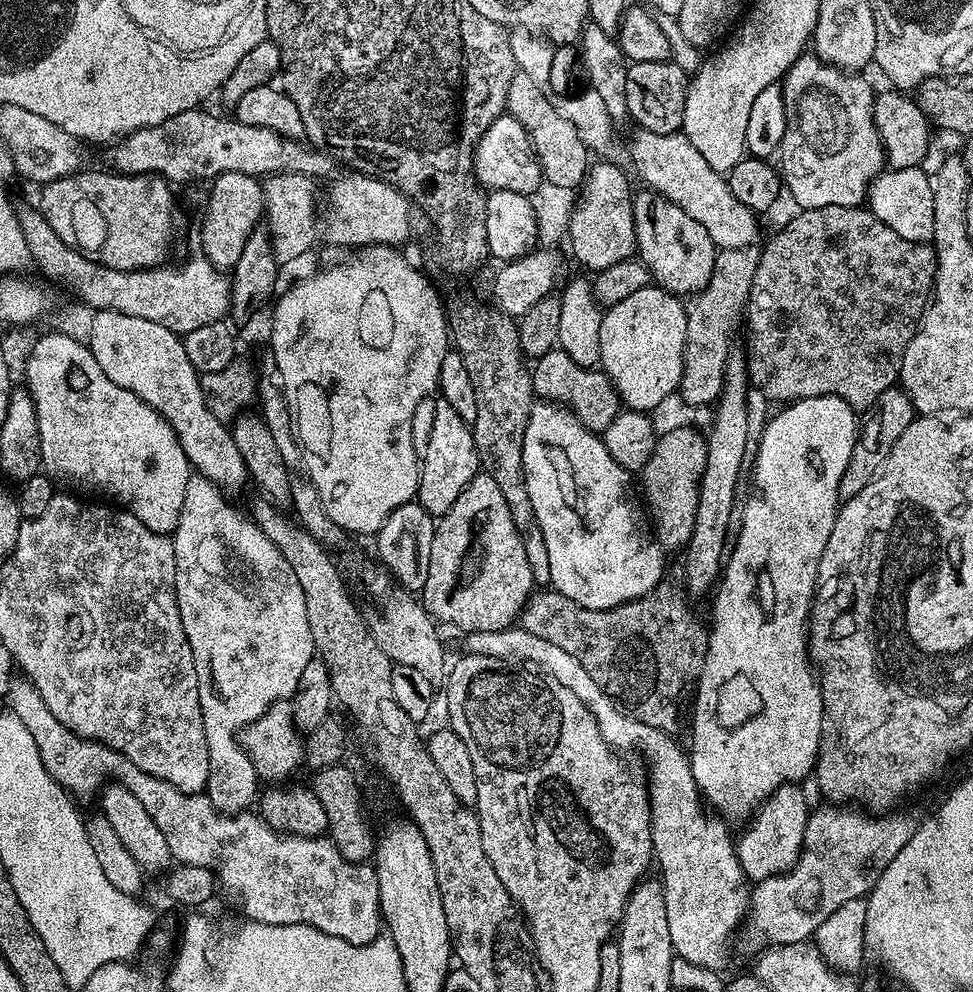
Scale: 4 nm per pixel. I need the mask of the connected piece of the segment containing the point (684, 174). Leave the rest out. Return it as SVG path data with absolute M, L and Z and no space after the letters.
M645 128L636 130L632 141L628 144L628 160L632 163L631 171L634 174L636 171L637 176L644 183L641 185L645 189L665 196L667 200L674 202L674 206L682 206L682 210L686 210L686 214L690 214L690 218L694 218L694 222L700 223L706 229L706 234L710 234L717 249L751 248L757 243L756 239L760 236L760 228L756 225L757 213L742 206L742 202L738 202L738 198L734 198L727 179L721 173L716 172L714 166L710 166L710 162L706 162L706 158L702 158L702 154L698 154L698 150L694 150L694 142L685 138L683 131L654 134Z

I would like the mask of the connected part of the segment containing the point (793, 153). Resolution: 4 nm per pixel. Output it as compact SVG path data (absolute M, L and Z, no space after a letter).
M815 54L800 55L784 76L782 87L786 102L786 134L780 143L778 171L787 195L789 192L796 199L797 209L818 206L861 207L865 203L869 186L885 171L884 147L874 126L874 91L860 76L863 75L825 64Z

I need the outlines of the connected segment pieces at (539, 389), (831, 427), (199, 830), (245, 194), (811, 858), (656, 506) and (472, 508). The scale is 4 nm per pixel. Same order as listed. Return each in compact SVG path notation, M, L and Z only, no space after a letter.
M559 346L539 356L533 364L536 364L531 365L530 368L533 393L541 401L561 404L564 408L569 408L578 418L578 422L586 426L586 430L597 434L604 433L610 422L614 422L614 418L622 410L620 396L608 375L599 367L578 366L578 362L574 362L574 358L570 358Z
M815 396L805 400L793 400L781 408L784 409L765 426L764 433L760 436L760 445L756 448L756 480L764 484L764 489L761 490L757 500L750 501L744 508L744 525L741 526L740 533L736 536L736 549L733 550L732 557L730 557L731 552L727 557L722 568L722 579L714 592L716 601L712 604L708 653L700 671L698 681L700 693L697 694L696 705L692 708L690 759L694 782L700 788L701 797L706 801L707 807L729 821L740 819L743 821L751 817L756 809L768 797L773 796L783 784L800 784L807 776L809 779L816 767L816 755L820 752L822 694L812 658L808 655L808 618L812 614L812 598L816 595L816 575L822 558L822 550L826 550L826 542L830 542L830 530L834 530L838 505L841 503L838 482L842 482L842 474L846 474L850 454L856 445L858 414L846 401L837 396Z
M206 794L193 795L191 800L193 808L188 804L176 808L177 826L188 828L187 863L214 870L215 883L228 891L229 898L245 912L248 920L263 924L308 924L334 938L361 946L381 935L378 874L371 863L355 864L342 858L327 835L288 836L272 829L255 811L220 812Z
M221 174L211 181L204 221L200 224L200 248L205 260L221 270L230 270L242 258L246 238L259 227L264 216L264 185L250 174Z
M824 806L811 813L804 831L804 848L798 862L788 872L759 881L751 889L748 915L742 921L744 948L748 952L763 953L781 944L803 944L811 941L822 922L851 899L867 897L878 882L882 870L894 862L898 850L910 842L916 832L917 821L912 821L904 812L892 812L889 816L855 812L852 806Z
M676 428L673 432L668 432L659 437L656 442L656 449L654 454L650 454L650 462L646 462L642 473L642 479L644 479L644 496L642 492L642 500L646 505L647 515L650 517L650 523L652 526L652 531L656 534L656 541L659 542L661 548L665 550L671 550L671 548L683 549L687 545L688 540L691 538L691 532L694 530L695 522L695 512L698 510L699 502L699 488L700 488L700 478L704 472L704 467L707 464L707 443L703 435L699 436L692 428Z
M478 474L466 486L466 490L458 494L458 499L454 506L450 506L447 514L439 517L434 542L430 542L430 570L426 574L422 603L441 625L453 624L464 632L502 630L517 623L533 591L532 571L522 546L522 538L514 526L514 518L510 518L510 506L506 506L506 498L498 482Z

